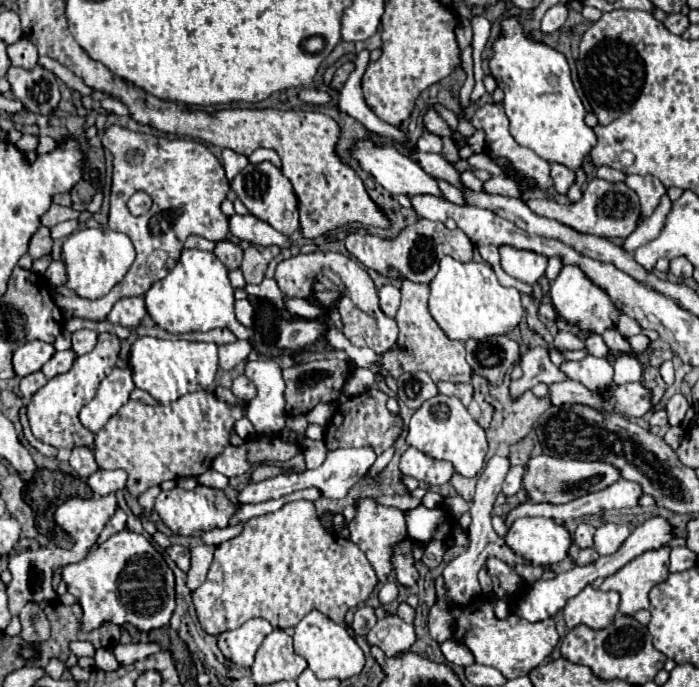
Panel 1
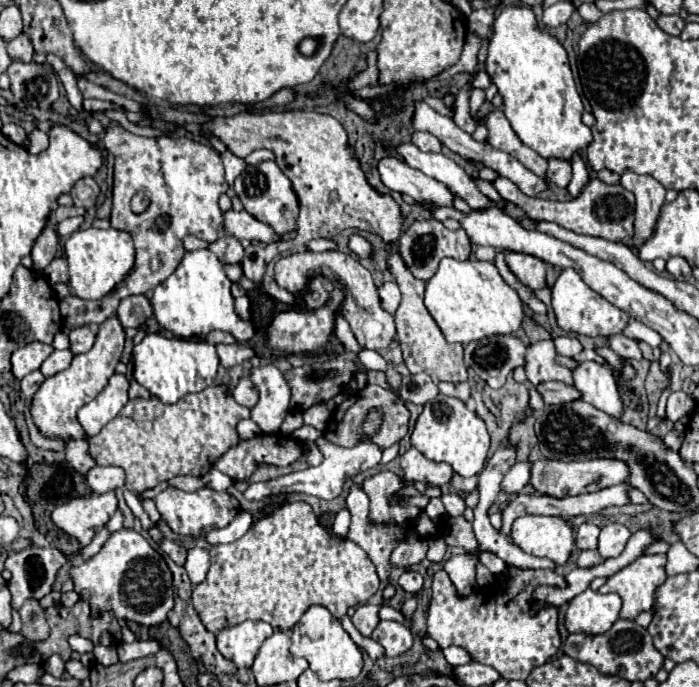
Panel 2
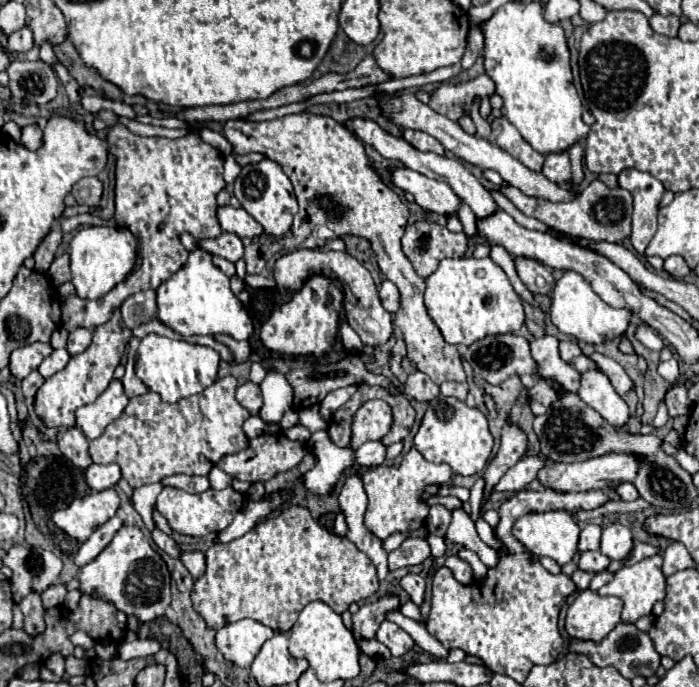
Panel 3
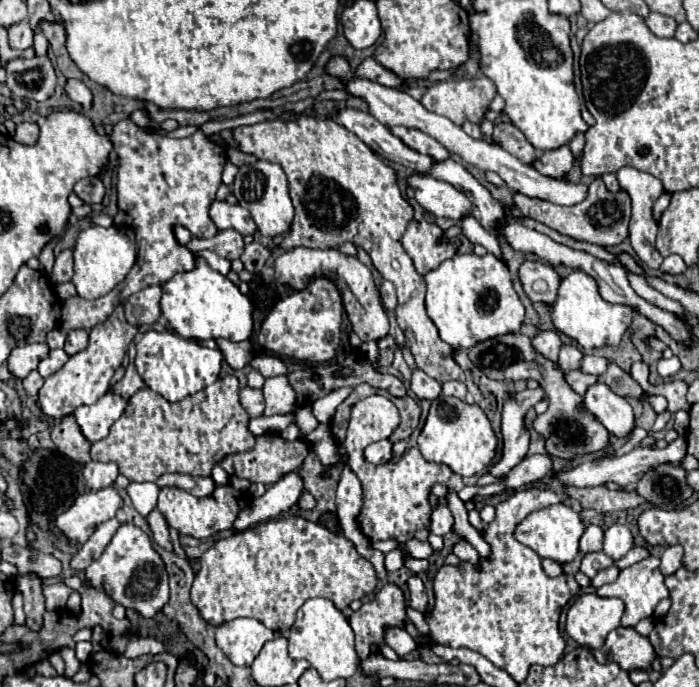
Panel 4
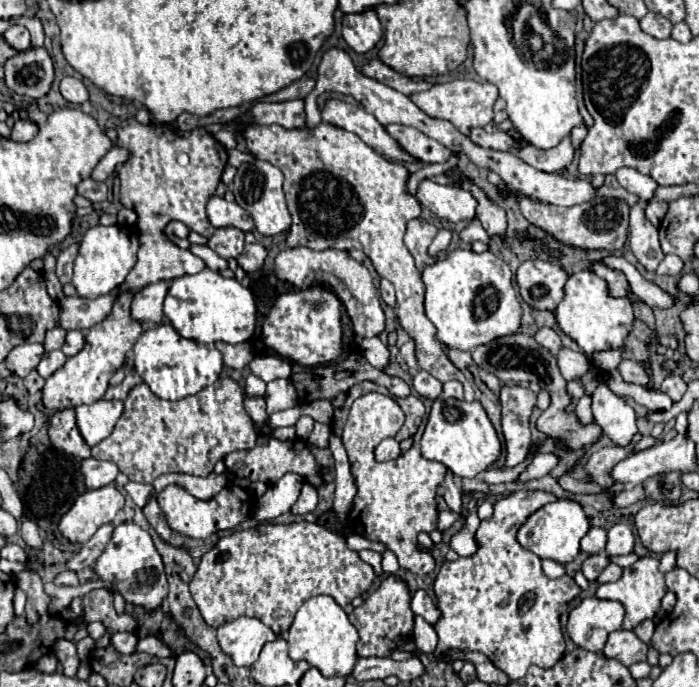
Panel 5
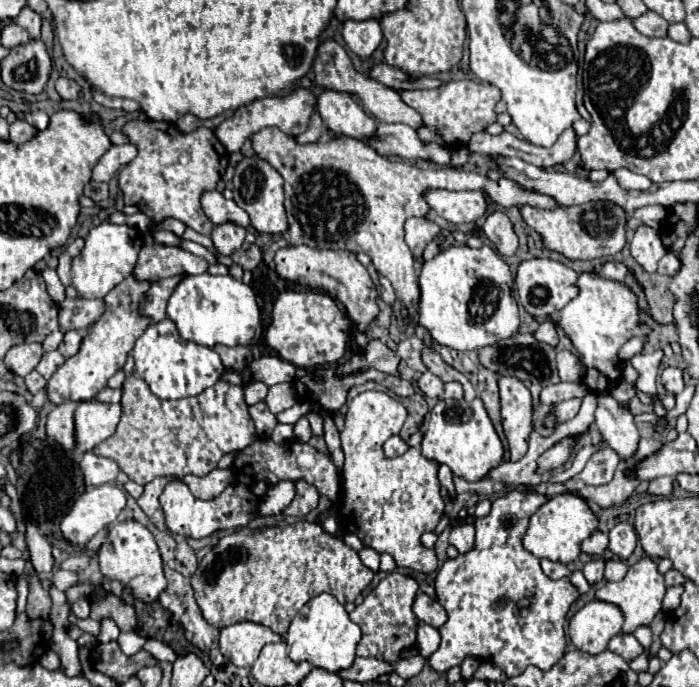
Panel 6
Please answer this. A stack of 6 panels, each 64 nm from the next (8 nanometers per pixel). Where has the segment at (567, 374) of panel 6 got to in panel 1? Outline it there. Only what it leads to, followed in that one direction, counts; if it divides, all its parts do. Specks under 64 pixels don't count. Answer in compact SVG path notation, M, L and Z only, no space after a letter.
M558 332L554 338L554 346L558 350L582 350L584 342L572 332Z

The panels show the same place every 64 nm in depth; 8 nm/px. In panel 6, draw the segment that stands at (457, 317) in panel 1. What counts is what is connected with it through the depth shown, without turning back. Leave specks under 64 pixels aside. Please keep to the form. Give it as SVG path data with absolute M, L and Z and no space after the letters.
M450 246L422 266L418 322L430 330L434 342L460 352L496 344L518 332L520 320L512 284L514 276L508 264L490 246L480 250Z

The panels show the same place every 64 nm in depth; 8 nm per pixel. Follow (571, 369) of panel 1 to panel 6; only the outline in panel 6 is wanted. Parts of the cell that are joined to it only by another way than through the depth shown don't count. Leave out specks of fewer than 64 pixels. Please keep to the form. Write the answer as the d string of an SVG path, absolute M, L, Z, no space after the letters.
M598 394L596 426L602 438L612 446L624 460L632 458L638 448L638 428L634 424L634 414L622 406L612 394Z

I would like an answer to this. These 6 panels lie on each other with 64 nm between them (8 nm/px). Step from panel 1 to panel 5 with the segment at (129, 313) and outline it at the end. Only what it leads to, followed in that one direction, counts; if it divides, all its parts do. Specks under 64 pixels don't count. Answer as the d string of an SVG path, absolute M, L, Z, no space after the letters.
M154 282L142 290L138 290L132 298L130 316L142 324L160 324L164 318L162 302L166 296L170 282Z

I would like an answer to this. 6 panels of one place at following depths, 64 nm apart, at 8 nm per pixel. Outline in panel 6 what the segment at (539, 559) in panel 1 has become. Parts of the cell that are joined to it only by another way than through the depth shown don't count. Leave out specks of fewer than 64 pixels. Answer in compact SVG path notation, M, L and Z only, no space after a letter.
M558 494L550 498L544 506L540 506L538 512L530 518L530 524L522 536L522 544L536 558L548 558L554 562L568 564L578 558L582 540L588 538L596 528L598 528L598 518L582 498L572 494Z

